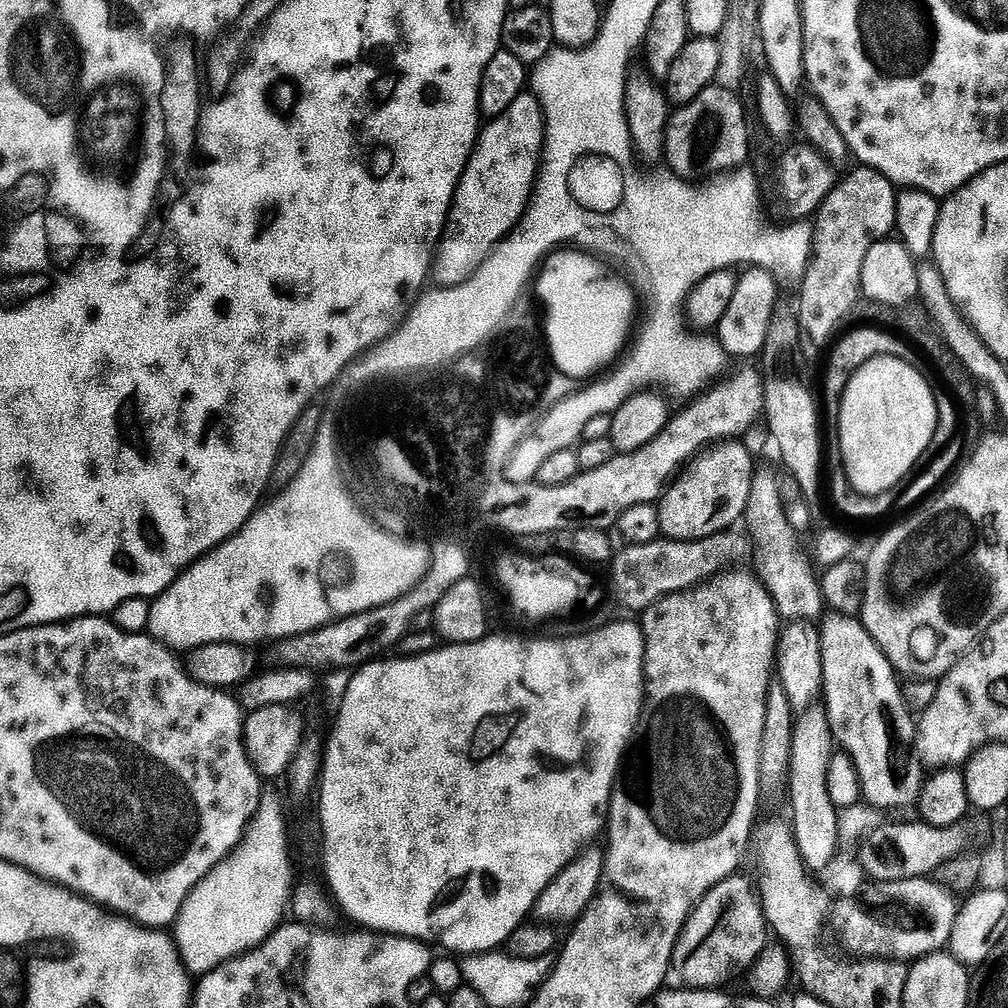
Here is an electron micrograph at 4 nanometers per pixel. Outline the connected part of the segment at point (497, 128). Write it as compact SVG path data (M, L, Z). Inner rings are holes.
M531 91L521 92L502 115L491 117L481 127L480 135L476 137L476 146L472 149L472 157L469 158L464 173L460 176L460 184L456 187L452 209L448 211L448 223L438 241L440 253L434 256L430 264L430 276L437 285L454 286L467 281L487 260L493 248L520 223L534 191L543 150L544 112L540 108L540 101Z

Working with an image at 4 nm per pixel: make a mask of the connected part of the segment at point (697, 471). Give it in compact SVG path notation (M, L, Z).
M725 439L713 443L688 460L686 467L667 485L666 491L658 500L660 509L660 531L670 540L700 540L715 537L723 528L741 523L750 496L750 486L754 475L752 456L739 439Z

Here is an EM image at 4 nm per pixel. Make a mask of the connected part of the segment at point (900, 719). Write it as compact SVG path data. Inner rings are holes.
M832 610L819 621L818 627L824 667L822 700L828 711L835 743L854 762L860 790L868 804L882 810L904 804L908 792L896 781L896 772L892 769L892 759L896 756L892 728L900 736L910 732L904 696L896 681L898 673L857 617L844 616Z

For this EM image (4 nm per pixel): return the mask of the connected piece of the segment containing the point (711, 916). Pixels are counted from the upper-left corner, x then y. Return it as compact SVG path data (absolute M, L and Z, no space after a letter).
M743 875L727 876L718 886L714 886L703 898L700 899L692 915L684 924L682 934L676 943L672 955L672 968L680 975L679 983L686 988L699 988L701 990L716 990L720 984L735 968L751 965L766 947L764 932L766 923L761 897L757 889L752 889L751 884L743 880Z

